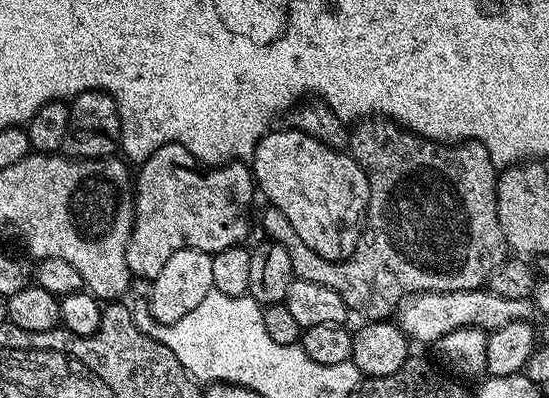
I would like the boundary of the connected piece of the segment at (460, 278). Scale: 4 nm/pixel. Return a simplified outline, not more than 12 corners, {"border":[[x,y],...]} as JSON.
{"border":[[379,116],[350,153],[368,213],[346,260],[269,205],[293,275],[364,320],[481,289],[510,254],[498,167]]}

